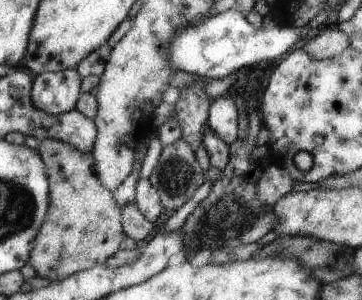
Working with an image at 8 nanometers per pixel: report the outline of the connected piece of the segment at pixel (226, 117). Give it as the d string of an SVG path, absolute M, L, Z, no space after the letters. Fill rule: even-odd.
M232 92L212 99L207 125L216 132L228 146L238 138L240 102L232 98Z

